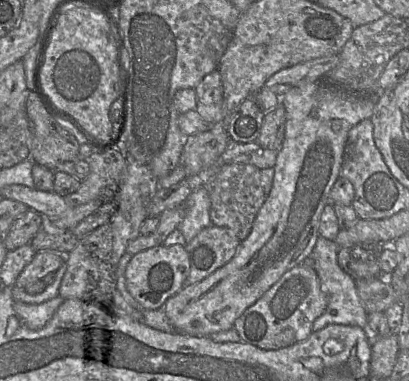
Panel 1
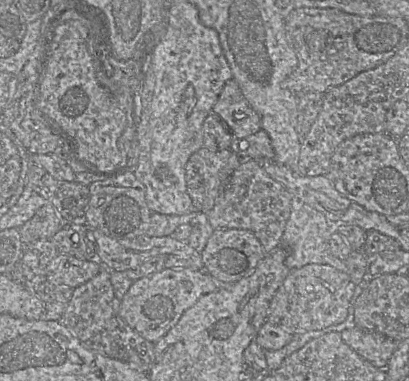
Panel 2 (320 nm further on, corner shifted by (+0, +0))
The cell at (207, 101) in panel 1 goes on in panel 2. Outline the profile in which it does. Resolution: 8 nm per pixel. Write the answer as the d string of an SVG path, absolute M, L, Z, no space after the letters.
M234 78L225 83L212 113L223 121L234 138L245 138L262 129L259 114L249 105Z

